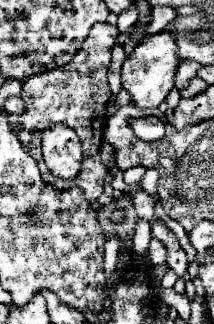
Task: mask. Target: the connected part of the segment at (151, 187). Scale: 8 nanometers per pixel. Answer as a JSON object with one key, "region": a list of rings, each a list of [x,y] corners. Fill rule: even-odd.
{"region":[[[147,170],[147,172],[143,174],[143,180],[141,180],[143,190],[145,190],[147,194],[155,196],[155,194],[157,194],[157,180],[159,180],[159,172],[155,172],[155,170]]]}

